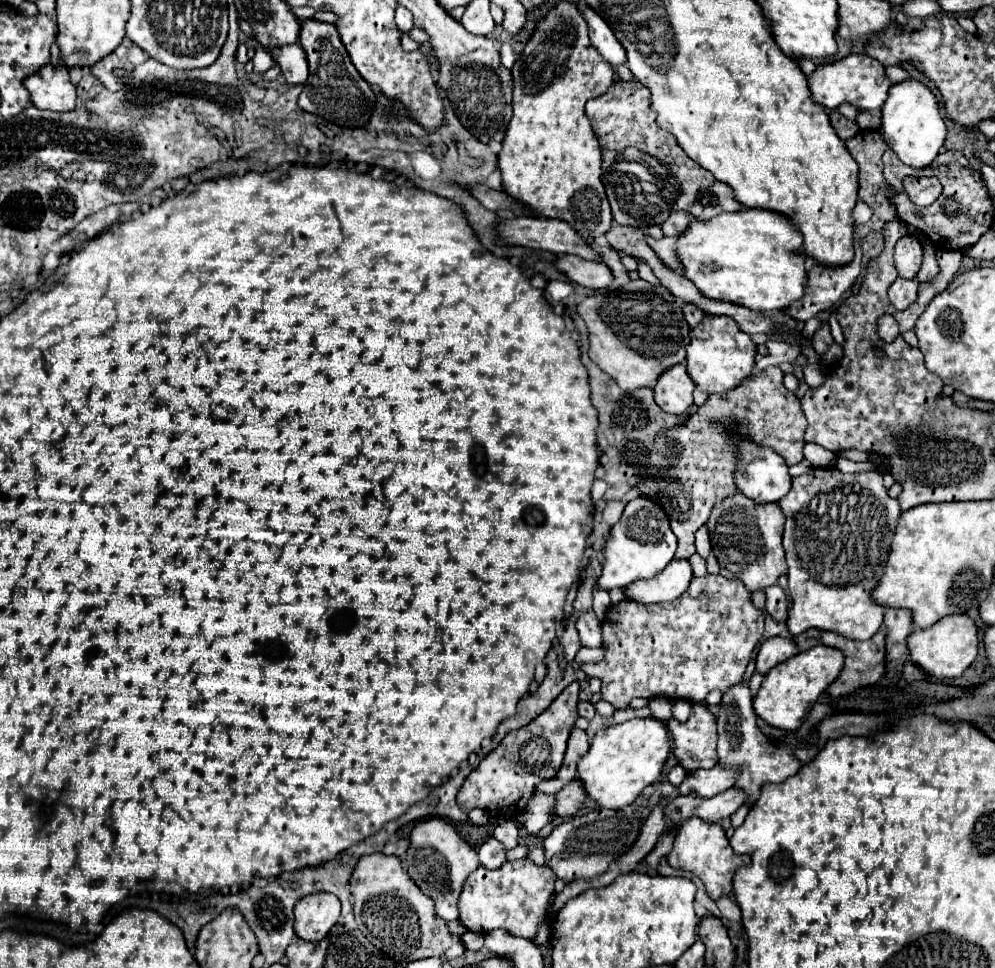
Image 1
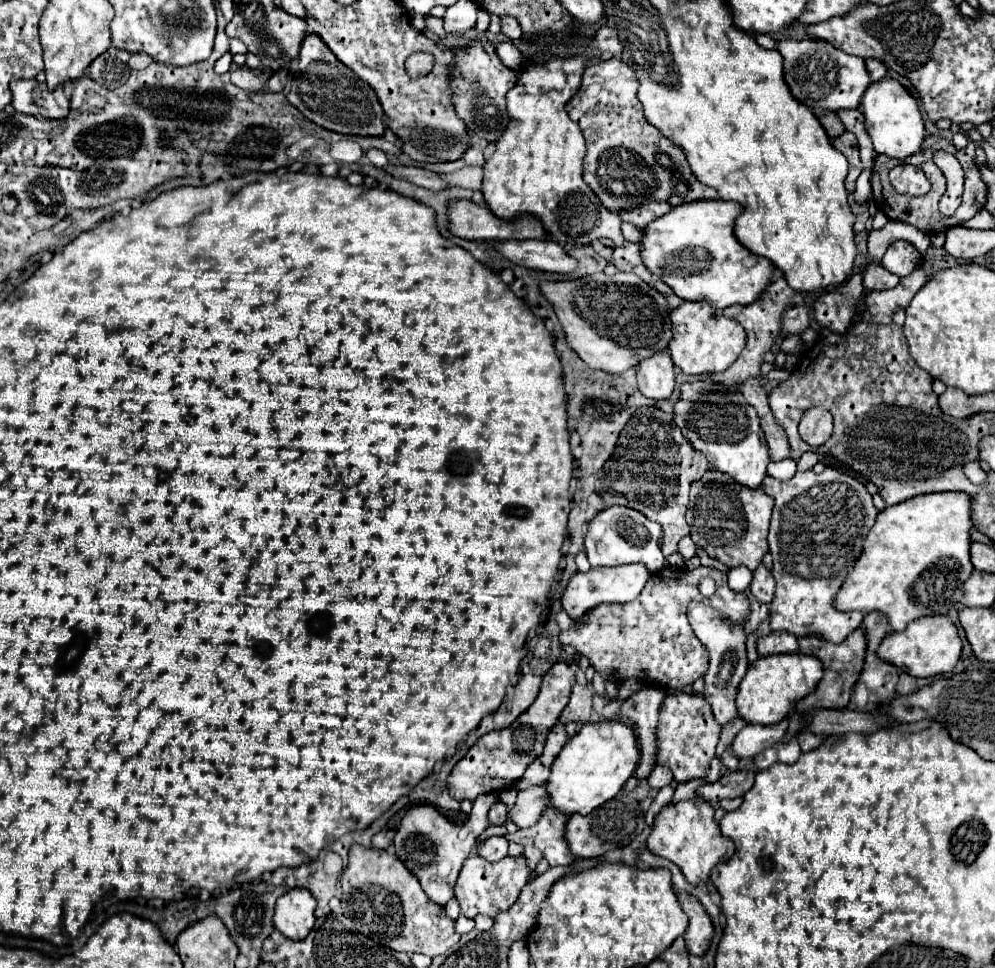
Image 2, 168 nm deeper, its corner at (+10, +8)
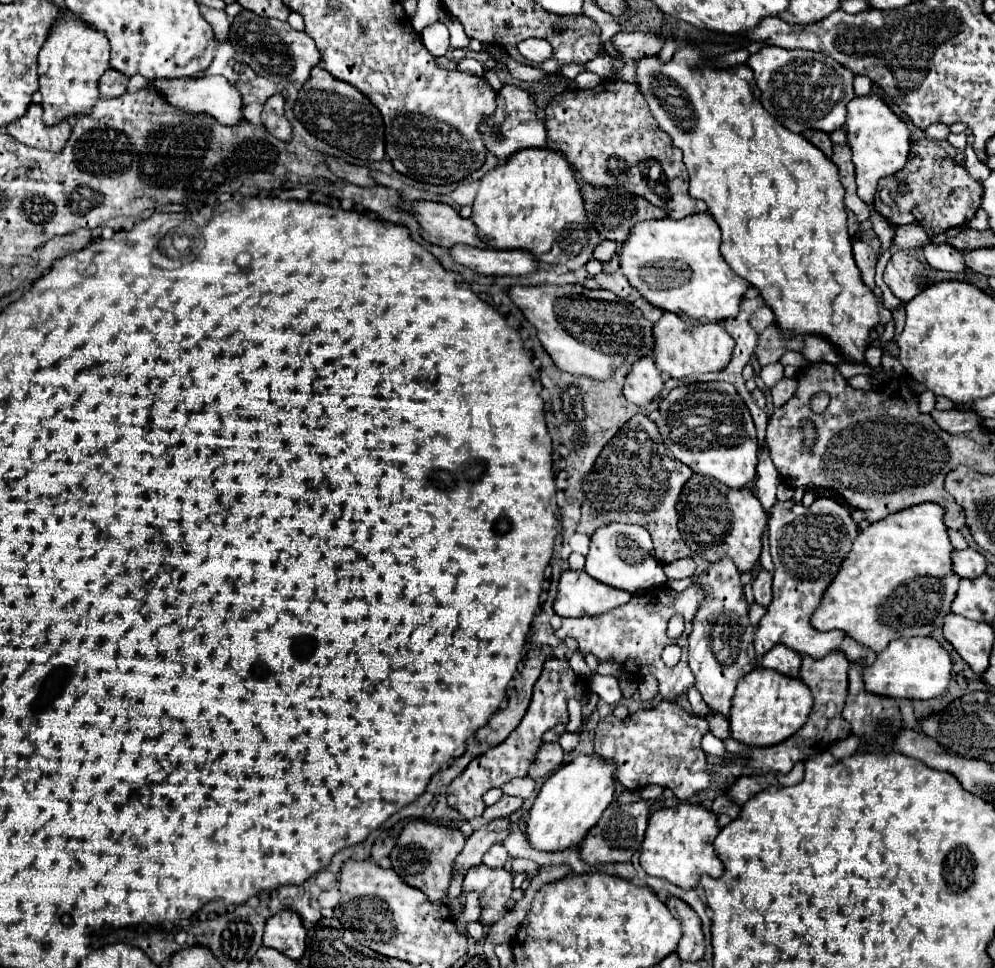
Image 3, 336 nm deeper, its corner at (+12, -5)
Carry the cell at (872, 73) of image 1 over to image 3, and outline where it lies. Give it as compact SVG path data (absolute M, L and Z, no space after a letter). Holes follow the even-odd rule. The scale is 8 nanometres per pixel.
M764 46L760 52L752 54L746 64L754 70L758 88L762 90L762 106L788 130L802 132L806 126L834 132L844 126L846 104L856 96L852 86L854 74L834 58L820 52Z

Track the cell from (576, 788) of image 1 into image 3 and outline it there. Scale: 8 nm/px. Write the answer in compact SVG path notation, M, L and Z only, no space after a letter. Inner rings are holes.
M500 818L488 824L482 824L478 830L474 830L472 836L466 840L466 846L460 852L460 858L456 858L454 870L466 872L468 868L482 864L482 856L486 854L486 850L492 844L502 844L508 838L510 824L512 824L510 818Z

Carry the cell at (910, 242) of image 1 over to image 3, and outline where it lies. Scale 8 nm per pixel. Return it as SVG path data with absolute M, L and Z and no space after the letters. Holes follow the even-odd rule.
M894 250L884 270L884 282L902 302L912 300L926 288L924 262L912 252Z

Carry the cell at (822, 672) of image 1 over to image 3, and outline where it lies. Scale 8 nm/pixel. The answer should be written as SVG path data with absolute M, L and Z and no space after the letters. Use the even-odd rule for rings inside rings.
M754 668L742 682L736 686L736 694L730 710L730 732L742 744L748 746L772 746L784 742L796 730L802 728L812 710L812 692L800 678L788 678L780 672L766 668Z

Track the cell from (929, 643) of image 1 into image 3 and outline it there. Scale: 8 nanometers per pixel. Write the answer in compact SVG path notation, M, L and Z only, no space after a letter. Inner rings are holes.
M904 638L888 644L888 650L882 650L874 664L864 670L864 686L868 692L892 698L916 698L928 700L938 698L950 684L952 660L950 654L932 638Z

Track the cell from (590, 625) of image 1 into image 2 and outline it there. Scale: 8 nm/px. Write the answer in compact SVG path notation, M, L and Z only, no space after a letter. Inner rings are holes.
M622 565L622 567L590 567L588 573L580 573L576 571L564 593L562 593L562 607L564 611L576 619L582 617L586 611L594 609L596 605L602 603L626 603L632 601L634 597L638 597L638 593L642 591L642 585L650 579L650 571L644 565Z

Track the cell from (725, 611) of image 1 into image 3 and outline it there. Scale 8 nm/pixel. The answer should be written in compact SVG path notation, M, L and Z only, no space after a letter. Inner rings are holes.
M660 586L656 590L648 590L648 594L638 594L632 596L632 600L620 608L614 608L602 616L592 616L592 618L564 618L562 628L556 630L558 640L566 640L568 636L578 640L580 652L594 654L598 662L612 660L624 668L630 676L648 676L652 674L658 680L658 692L662 698L672 700L682 696L688 688L694 686L694 674L688 666L688 634L692 628L692 618L696 616L696 610L700 608L700 602L706 598L706 592L702 586L690 586L684 592L676 592L668 586ZM680 614L684 618L684 634L680 638L668 638L668 620ZM668 644L678 644L682 648L682 658L674 668L664 666L660 654L664 646Z

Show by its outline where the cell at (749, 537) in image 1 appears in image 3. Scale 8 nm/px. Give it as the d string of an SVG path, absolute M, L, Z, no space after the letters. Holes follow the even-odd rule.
M694 474L682 488L678 502L678 528L684 544L706 562L732 558L740 572L752 572L762 552L762 532L768 514L750 490L732 490L718 480Z

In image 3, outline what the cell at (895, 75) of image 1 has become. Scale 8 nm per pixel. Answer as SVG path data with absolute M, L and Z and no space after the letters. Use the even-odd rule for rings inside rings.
M856 76L854 90L856 90L856 96L868 96L872 92L872 80L868 76Z

